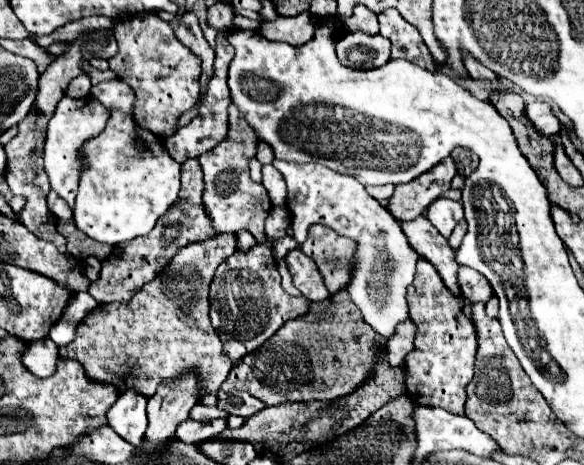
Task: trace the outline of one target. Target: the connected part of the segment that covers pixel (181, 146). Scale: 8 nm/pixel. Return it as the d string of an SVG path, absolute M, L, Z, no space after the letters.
M219 29L217 31L217 41L215 41L215 69L213 69L213 77L207 83L205 89L205 97L201 97L201 109L199 115L185 127L181 127L173 137L165 139L165 147L169 149L171 157L179 163L191 159L191 157L199 157L201 153L213 149L215 145L219 145L219 141L223 141L227 137L227 107L231 105L229 99L229 87L227 87L227 69L229 63L233 59L233 45L229 45L229 35L231 29Z

